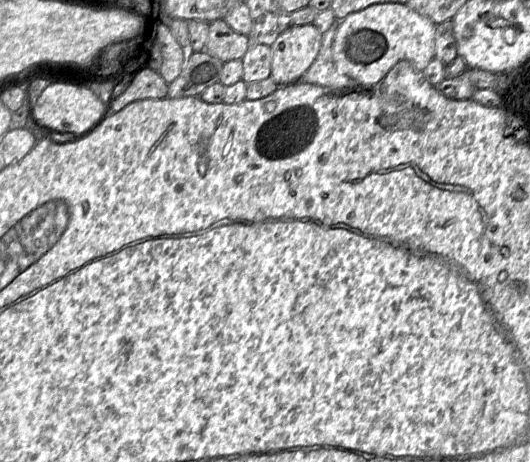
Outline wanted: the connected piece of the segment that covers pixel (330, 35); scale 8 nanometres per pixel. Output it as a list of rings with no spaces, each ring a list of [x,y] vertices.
[[[337,23],[323,34],[322,44],[315,61],[297,82],[305,82],[333,89],[350,89],[354,86],[361,86],[341,72],[335,64],[333,41],[336,32]]]

